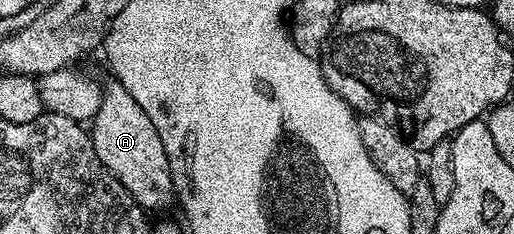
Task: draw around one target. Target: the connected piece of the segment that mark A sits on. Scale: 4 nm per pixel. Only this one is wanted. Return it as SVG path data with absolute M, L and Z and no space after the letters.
M111 81L111 84L103 87L103 100L89 124L89 134L97 157L101 157L101 165L105 165L105 169L109 169L115 179L121 181L125 189L129 189L144 211L163 211L171 202L176 202L165 145L161 145L161 137L157 137L157 129L153 129L153 121L149 121L145 109L133 101L129 89L125 89L123 83Z

